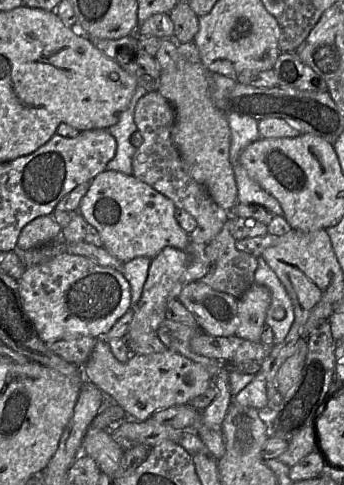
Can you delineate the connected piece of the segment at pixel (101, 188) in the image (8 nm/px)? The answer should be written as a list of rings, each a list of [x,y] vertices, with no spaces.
[[[108,169],[91,181],[90,188],[79,206],[79,212],[85,220],[100,233],[104,248],[123,263],[141,256],[153,259],[166,247],[182,250],[188,246],[190,235],[177,222],[175,210],[176,206],[171,199],[134,175]]]

